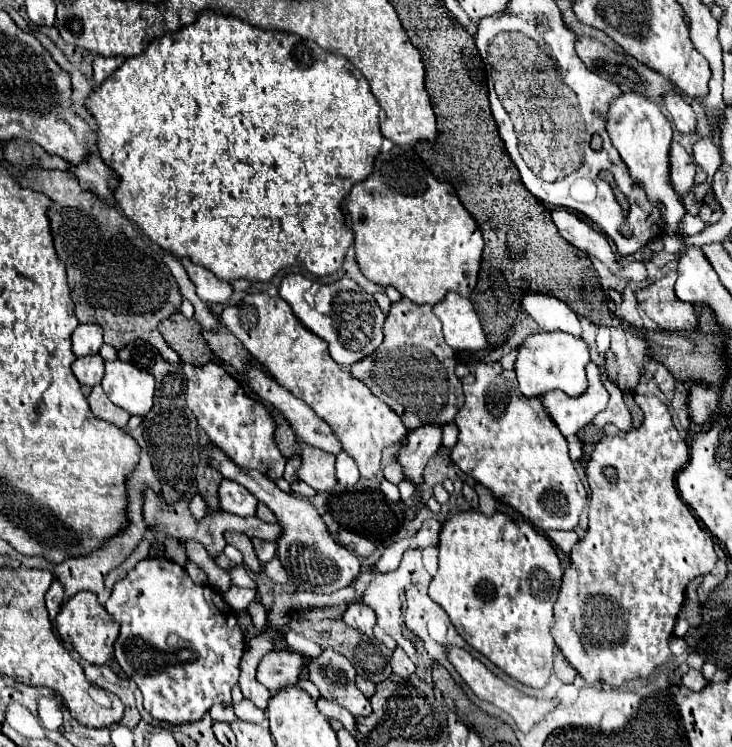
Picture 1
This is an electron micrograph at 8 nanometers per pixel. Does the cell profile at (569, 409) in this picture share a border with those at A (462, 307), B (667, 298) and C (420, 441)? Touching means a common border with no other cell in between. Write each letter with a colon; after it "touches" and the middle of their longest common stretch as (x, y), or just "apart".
A: apart
B: apart
C: apart

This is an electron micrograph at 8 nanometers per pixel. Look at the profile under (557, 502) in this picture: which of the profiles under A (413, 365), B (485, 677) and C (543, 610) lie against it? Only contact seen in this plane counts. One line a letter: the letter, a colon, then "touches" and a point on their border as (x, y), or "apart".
A: touches (462, 403)
B: apart
C: touches (535, 527)

